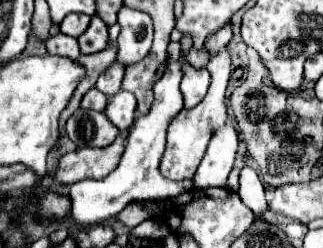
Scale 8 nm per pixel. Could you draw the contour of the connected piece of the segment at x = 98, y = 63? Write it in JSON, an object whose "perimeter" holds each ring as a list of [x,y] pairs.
{"perimeter":[[[112,45],[106,47],[106,49],[100,51],[100,53],[80,55],[78,63],[84,65],[84,69],[86,69],[86,77],[84,77],[84,79],[80,81],[80,85],[76,87],[76,93],[72,95],[72,101],[68,103],[68,109],[64,109],[64,113],[60,115],[60,135],[62,135],[62,131],[64,131],[64,125],[66,125],[68,117],[80,107],[80,99],[84,97],[84,93],[96,85],[98,75],[100,75],[104,69],[108,69],[108,67],[112,65],[114,59],[116,59],[116,49],[114,49]]]}

